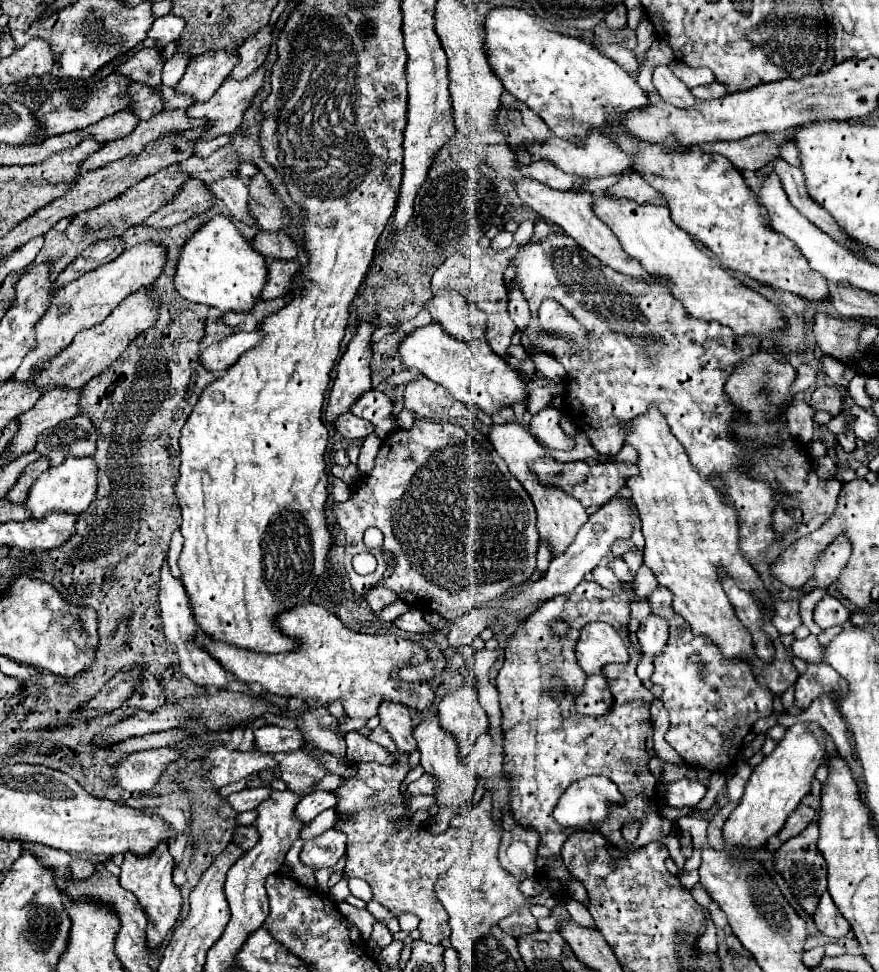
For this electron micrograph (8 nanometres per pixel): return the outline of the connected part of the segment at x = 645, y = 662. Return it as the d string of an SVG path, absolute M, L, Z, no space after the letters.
M643 656L641 662L637 664L637 676L647 680L647 678L651 678L651 674L653 674L653 660L649 656Z

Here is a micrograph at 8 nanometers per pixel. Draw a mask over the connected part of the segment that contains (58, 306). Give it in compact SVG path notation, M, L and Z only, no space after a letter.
M143 242L143 244L135 244L133 248L127 248L113 262L109 262L109 264L93 270L93 272L87 272L81 278L63 286L53 296L51 306L47 308L45 316L35 324L37 346L31 352L27 352L25 360L21 362L21 366L17 368L17 372L13 374L11 380L13 382L25 382L33 374L33 368L37 364L49 362L59 352L63 352L73 342L73 338L79 330L93 328L95 324L103 322L111 314L111 310L115 306L119 306L121 300L125 300L125 296L129 296L129 292L135 292L137 288L151 284L161 274L163 264L165 264L163 246L159 246L155 242Z

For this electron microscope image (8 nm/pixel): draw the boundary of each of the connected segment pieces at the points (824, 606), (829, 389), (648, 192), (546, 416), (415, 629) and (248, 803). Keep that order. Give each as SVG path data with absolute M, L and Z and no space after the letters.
M825 594L815 610L813 610L813 618L819 624L819 628L831 628L831 626L841 626L849 620L849 610L831 594Z
M819 386L811 394L811 406L815 410L829 410L833 416L841 410L841 390L837 386Z
M629 170L627 174L623 174L619 178L619 182L607 190L607 194L613 198L631 198L641 204L655 202L655 196L659 196L657 190L653 186L649 186L645 182L645 178L641 176L641 172L637 172L637 170Z
M545 406L543 410L539 410L531 424L529 424L529 432L535 434L535 438L539 438L539 442L545 448L553 448L553 450L571 450L573 448L573 440L569 436L565 436L565 432L559 426L559 418L563 416L563 412L555 406Z
M415 607L410 608L408 612L399 616L394 623L397 628L401 628L405 632L413 632L413 634L433 632L429 628L429 624L424 620L423 612Z
M245 788L241 792L235 792L235 794L229 794L227 796L227 802L233 810L237 812L245 812L245 810L253 810L261 800L269 798L271 790L269 788Z

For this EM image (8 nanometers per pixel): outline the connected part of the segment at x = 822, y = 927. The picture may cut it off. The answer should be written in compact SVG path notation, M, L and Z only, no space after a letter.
M823 892L817 910L813 914L813 920L817 924L817 930L831 938L841 938L851 930L849 922L841 916L841 912L837 912L837 906L833 904L829 892Z

